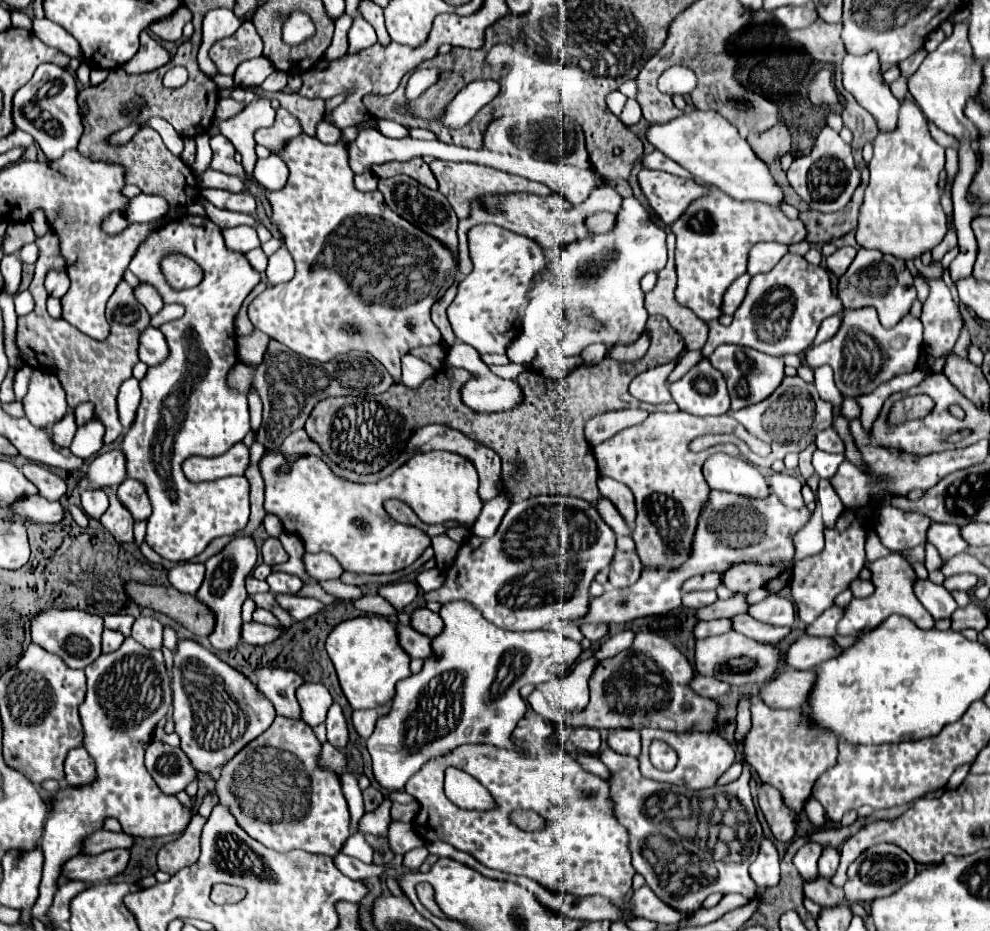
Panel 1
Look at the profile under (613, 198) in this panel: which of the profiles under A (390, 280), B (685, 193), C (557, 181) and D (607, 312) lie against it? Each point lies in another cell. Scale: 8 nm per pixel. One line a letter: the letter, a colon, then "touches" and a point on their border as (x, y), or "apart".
A: touches (458, 264)
B: apart
C: touches (578, 203)
D: touches (575, 241)

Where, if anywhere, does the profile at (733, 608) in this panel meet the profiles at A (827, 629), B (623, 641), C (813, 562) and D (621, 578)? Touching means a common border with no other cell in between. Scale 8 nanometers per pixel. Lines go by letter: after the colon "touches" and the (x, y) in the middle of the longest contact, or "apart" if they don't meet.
A: apart
B: apart
C: apart
D: apart

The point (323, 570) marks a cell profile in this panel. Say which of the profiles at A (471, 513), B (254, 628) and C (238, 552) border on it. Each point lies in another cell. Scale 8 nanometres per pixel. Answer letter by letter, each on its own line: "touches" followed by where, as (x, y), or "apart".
A: touches (327, 553)
B: apart
C: apart

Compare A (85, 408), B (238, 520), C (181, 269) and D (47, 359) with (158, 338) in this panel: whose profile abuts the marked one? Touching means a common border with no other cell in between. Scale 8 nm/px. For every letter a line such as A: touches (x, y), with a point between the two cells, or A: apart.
A: apart
B: touches (167, 345)
C: apart
D: touches (138, 342)

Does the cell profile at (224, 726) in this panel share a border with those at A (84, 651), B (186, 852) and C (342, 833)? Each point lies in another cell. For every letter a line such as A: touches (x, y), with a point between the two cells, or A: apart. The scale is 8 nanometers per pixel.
A: apart
B: apart
C: touches (249, 742)

